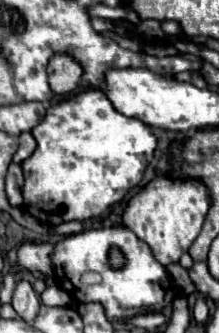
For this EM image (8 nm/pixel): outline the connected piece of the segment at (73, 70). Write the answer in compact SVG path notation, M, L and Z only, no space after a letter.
M54 55L48 63L48 83L56 95L72 93L80 83L82 67L68 55Z

